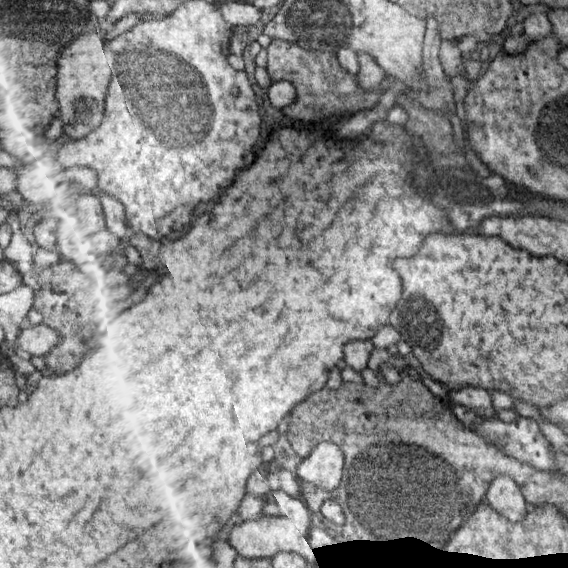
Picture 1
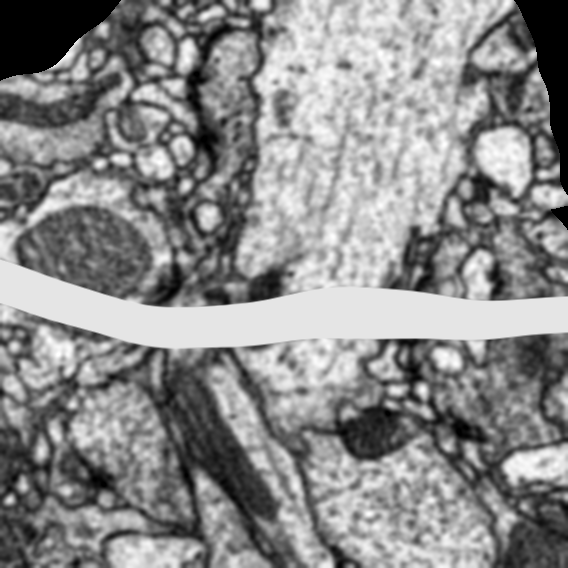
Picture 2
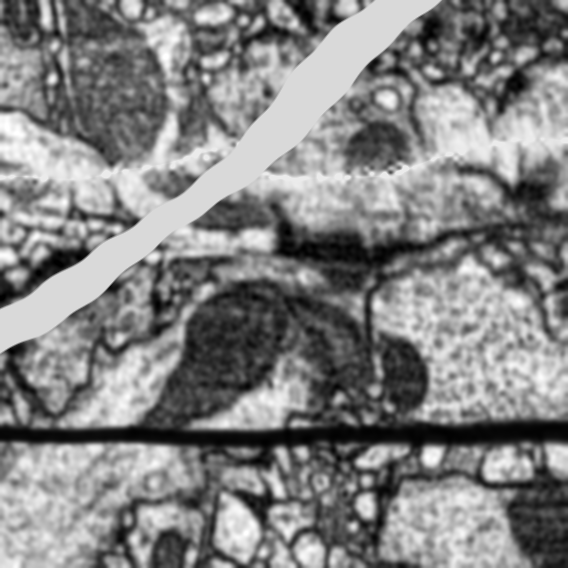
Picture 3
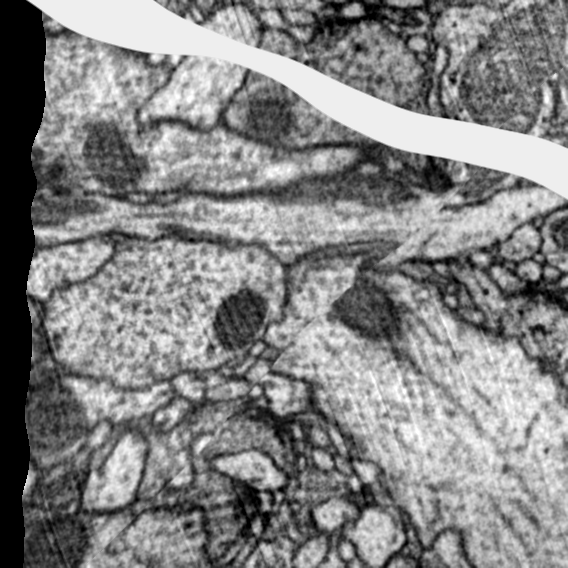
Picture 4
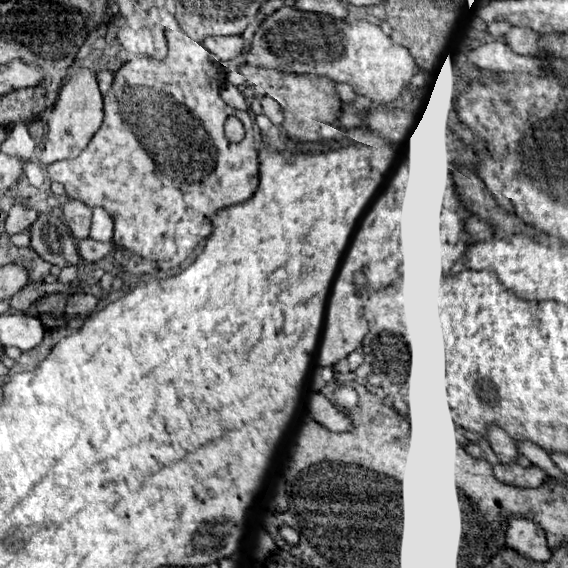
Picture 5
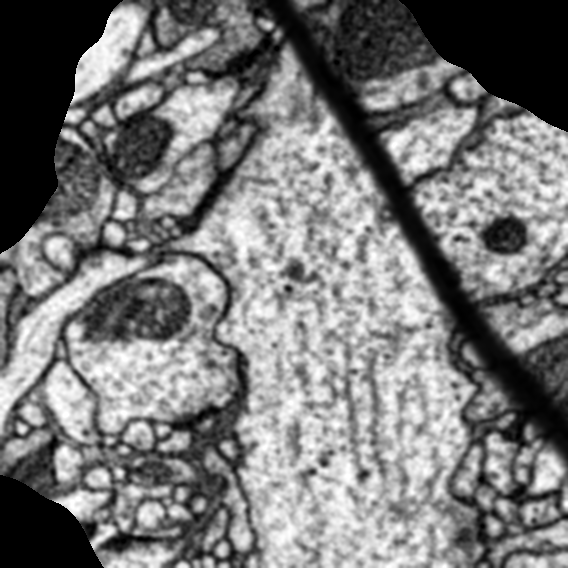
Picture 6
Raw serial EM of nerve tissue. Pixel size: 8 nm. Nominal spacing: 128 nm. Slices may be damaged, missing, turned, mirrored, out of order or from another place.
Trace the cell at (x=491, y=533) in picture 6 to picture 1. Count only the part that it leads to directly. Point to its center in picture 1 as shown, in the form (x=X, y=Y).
(x=225, y=555)

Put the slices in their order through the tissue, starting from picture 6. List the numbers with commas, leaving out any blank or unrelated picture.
6, 5, 1, 2, 4, 3

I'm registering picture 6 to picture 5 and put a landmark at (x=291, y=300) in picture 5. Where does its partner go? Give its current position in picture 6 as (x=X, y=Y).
(x=346, y=304)

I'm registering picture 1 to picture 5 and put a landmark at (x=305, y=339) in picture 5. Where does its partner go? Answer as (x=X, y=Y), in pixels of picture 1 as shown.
(x=319, y=299)

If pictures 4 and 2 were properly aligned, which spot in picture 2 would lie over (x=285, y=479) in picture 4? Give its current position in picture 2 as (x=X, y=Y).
(x=470, y=263)

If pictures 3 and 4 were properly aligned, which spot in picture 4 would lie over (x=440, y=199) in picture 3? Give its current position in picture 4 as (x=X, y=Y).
(x=215, y=164)

